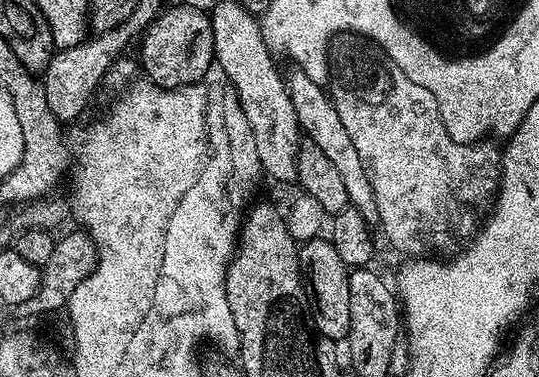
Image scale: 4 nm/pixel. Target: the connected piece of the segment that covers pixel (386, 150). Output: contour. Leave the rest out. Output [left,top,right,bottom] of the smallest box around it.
[332,80,498,256]

